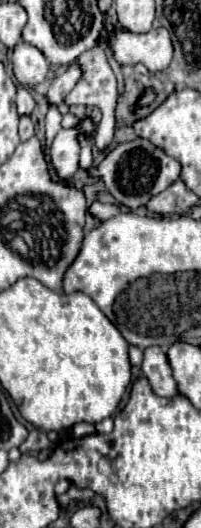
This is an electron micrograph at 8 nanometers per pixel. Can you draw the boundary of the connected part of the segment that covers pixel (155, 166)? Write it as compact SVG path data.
M134 139L128 143L120 143L114 149L106 153L102 163L92 169L94 177L100 177L106 191L116 199L118 205L124 205L128 209L144 207L154 195L162 193L166 187L170 187L174 181L180 179L182 167L178 161L164 153L164 149L158 149L148 139Z

